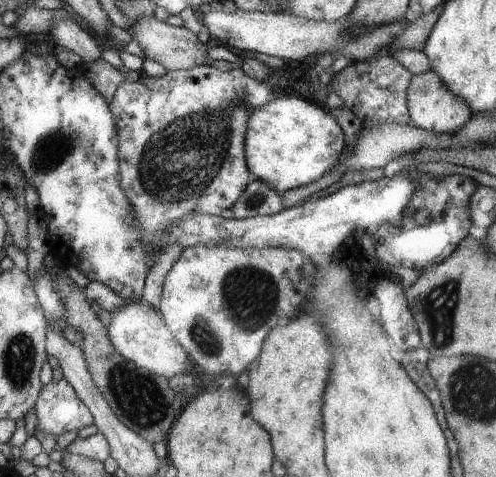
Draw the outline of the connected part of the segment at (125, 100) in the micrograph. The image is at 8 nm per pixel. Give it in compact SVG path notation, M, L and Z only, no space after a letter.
M205 64L195 66L188 70L168 70L163 76L154 78L145 76L137 82L130 82L129 78L123 82L113 95L113 115L117 122L119 141L119 154L121 159L120 174L122 175L121 185L129 195L130 202L138 213L138 220L144 229L146 240L154 242L159 239L175 222L180 222L185 214L191 212L201 212L219 216L221 211L230 209L244 193L248 183L256 180L248 168L248 162L245 155L246 147L244 146L245 132L248 131L248 119L256 107L264 106L266 103L273 101L273 90L267 82L257 81L250 78L244 70L234 66L230 71L221 71L215 66Z

